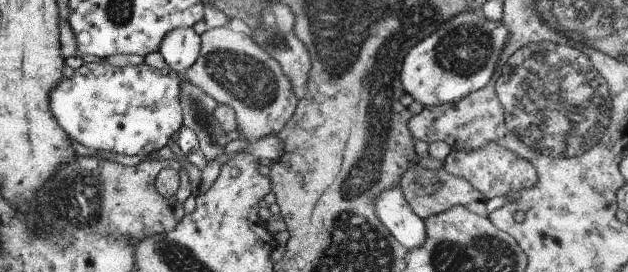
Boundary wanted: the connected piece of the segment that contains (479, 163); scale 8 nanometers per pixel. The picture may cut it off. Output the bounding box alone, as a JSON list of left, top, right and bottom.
[442,143,537,202]

